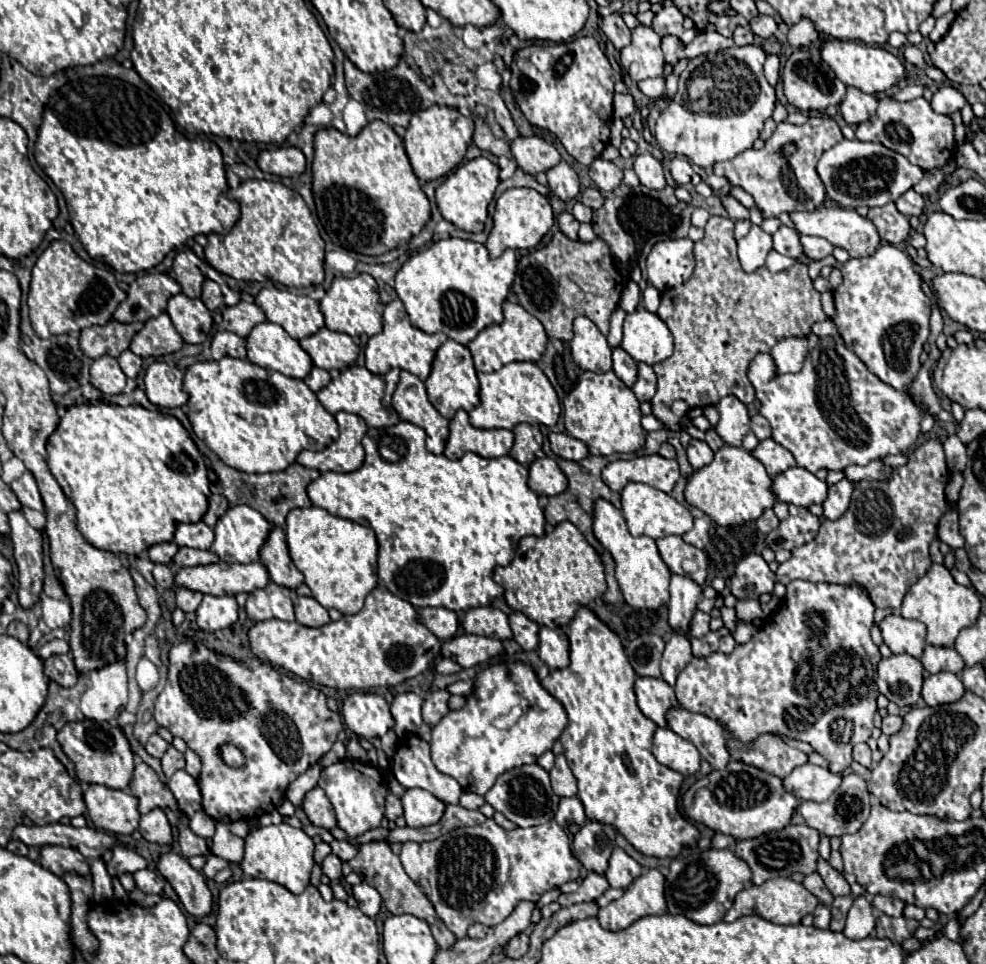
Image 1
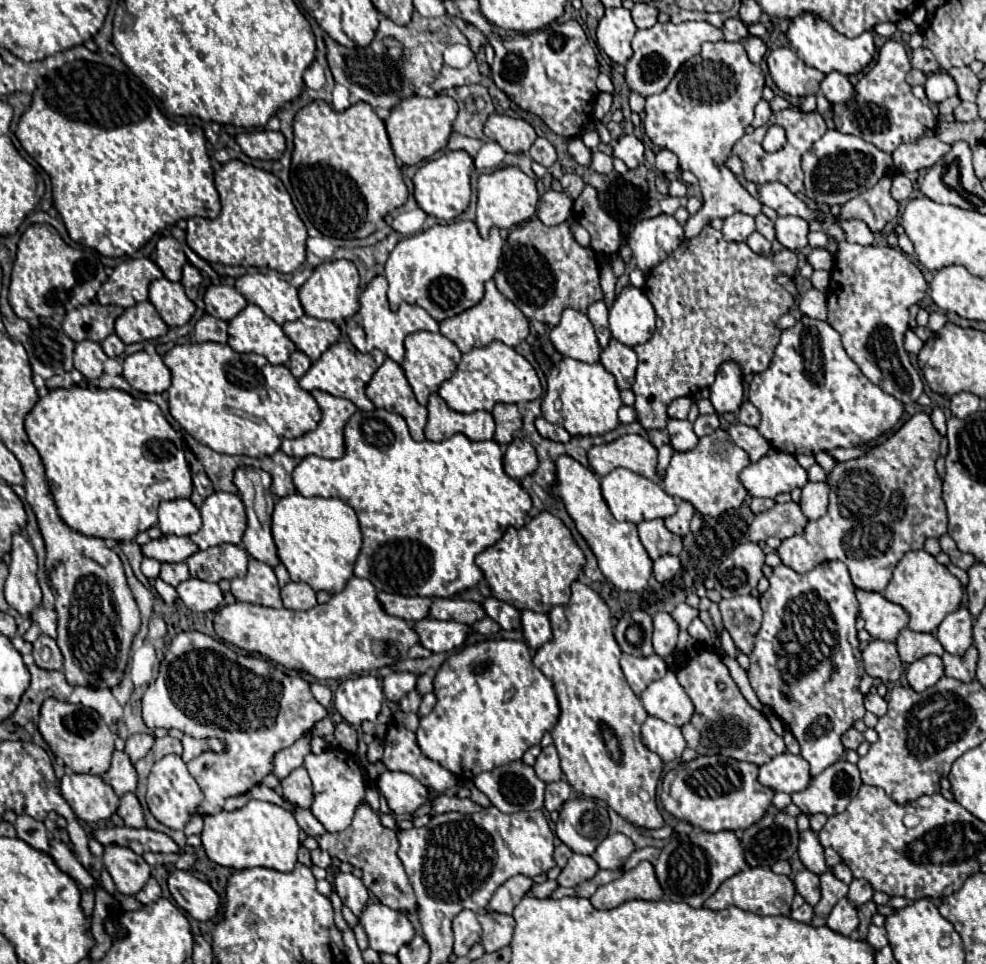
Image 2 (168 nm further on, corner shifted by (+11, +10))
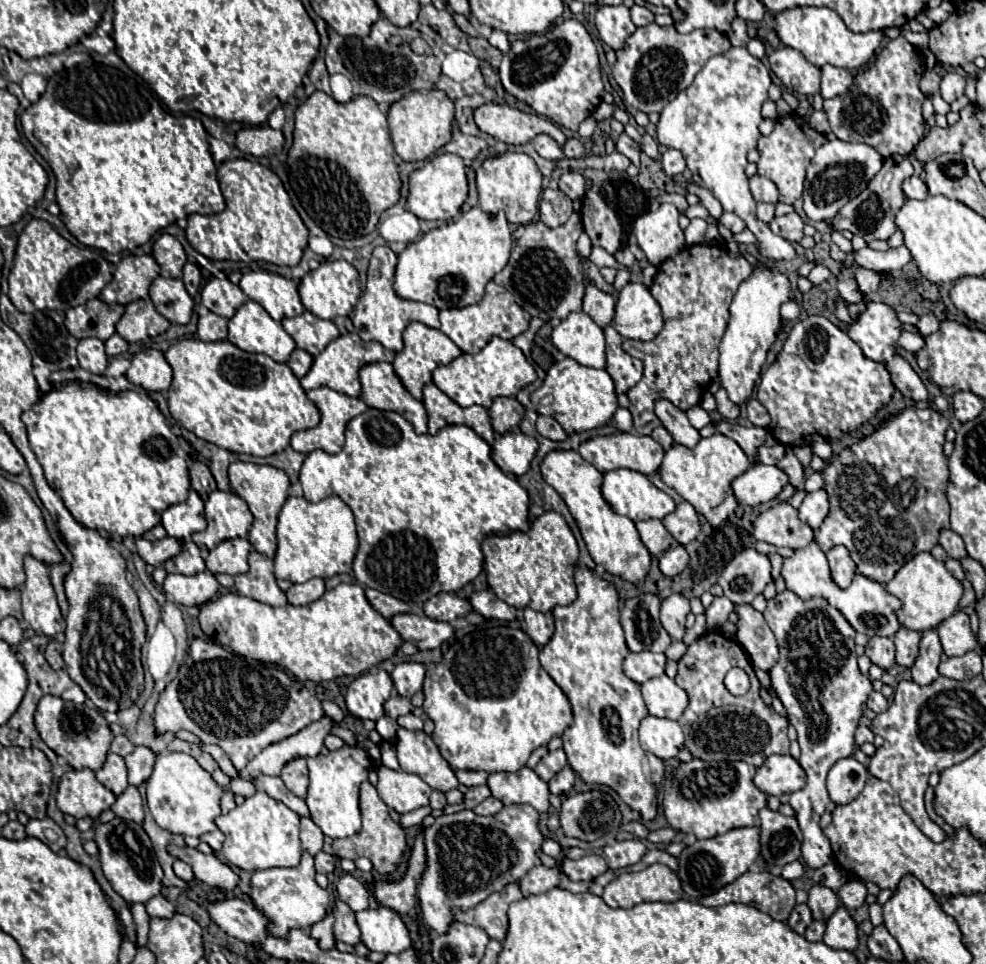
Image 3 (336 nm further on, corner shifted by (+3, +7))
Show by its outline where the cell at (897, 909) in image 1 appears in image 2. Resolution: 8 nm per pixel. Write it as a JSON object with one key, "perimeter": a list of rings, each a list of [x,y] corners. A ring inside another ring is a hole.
{"perimeter":[[[854,879],[850,885],[848,885],[848,899],[854,903],[854,905],[862,905],[866,901],[872,901],[872,885],[866,881],[866,879]]]}

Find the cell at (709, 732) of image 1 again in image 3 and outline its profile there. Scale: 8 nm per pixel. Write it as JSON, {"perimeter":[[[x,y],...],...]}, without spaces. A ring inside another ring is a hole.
{"perimeter":[[[666,674],[652,678],[652,682],[644,682],[640,690],[652,716],[678,720],[688,706],[688,694]]]}

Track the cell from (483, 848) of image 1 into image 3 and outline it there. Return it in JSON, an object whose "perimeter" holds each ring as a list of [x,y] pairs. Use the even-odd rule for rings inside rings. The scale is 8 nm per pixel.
{"perimeter":[[[504,806],[494,816],[476,816],[472,810],[462,810],[450,816],[438,816],[436,822],[424,828],[426,844],[426,868],[418,886],[418,900],[426,926],[436,934],[446,934],[456,920],[454,908],[470,910],[484,902],[490,894],[500,892],[504,886],[518,882],[532,866],[540,866],[538,852],[544,844],[544,834],[538,828],[538,812],[532,806]]]}

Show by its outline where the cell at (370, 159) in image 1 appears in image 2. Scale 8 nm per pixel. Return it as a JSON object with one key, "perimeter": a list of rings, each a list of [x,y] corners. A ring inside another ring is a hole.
{"perimeter":[[[312,101],[308,103],[306,107],[302,107],[296,115],[294,115],[294,151],[292,151],[292,163],[290,163],[290,181],[292,181],[292,189],[294,189],[294,195],[298,199],[298,203],[302,205],[306,217],[314,223],[314,227],[326,235],[326,237],[340,237],[340,239],[358,239],[358,237],[368,237],[370,233],[376,231],[376,225],[380,219],[384,219],[386,213],[398,209],[400,205],[404,205],[406,197],[408,197],[408,189],[402,181],[402,175],[400,175],[400,167],[396,165],[396,159],[394,159],[394,153],[392,153],[392,147],[390,147],[390,139],[388,139],[388,133],[386,133],[386,127],[384,127],[384,121],[374,113],[372,107],[368,107],[368,103],[356,103],[356,105],[350,105],[348,109],[344,111],[336,111],[332,109],[326,101]]]}

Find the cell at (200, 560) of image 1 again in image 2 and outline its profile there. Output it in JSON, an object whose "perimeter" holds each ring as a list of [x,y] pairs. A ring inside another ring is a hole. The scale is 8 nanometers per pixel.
{"perimeter":[[[162,535],[160,539],[142,545],[142,555],[158,559],[160,563],[186,561],[196,551],[198,547],[190,541],[190,537],[176,537],[176,535]]]}

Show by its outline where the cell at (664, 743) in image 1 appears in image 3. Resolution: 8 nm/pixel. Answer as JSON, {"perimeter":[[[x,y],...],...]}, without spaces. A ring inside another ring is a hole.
{"perimeter":[[[648,716],[640,724],[640,744],[662,760],[676,758],[684,748],[684,732],[674,720]]]}

